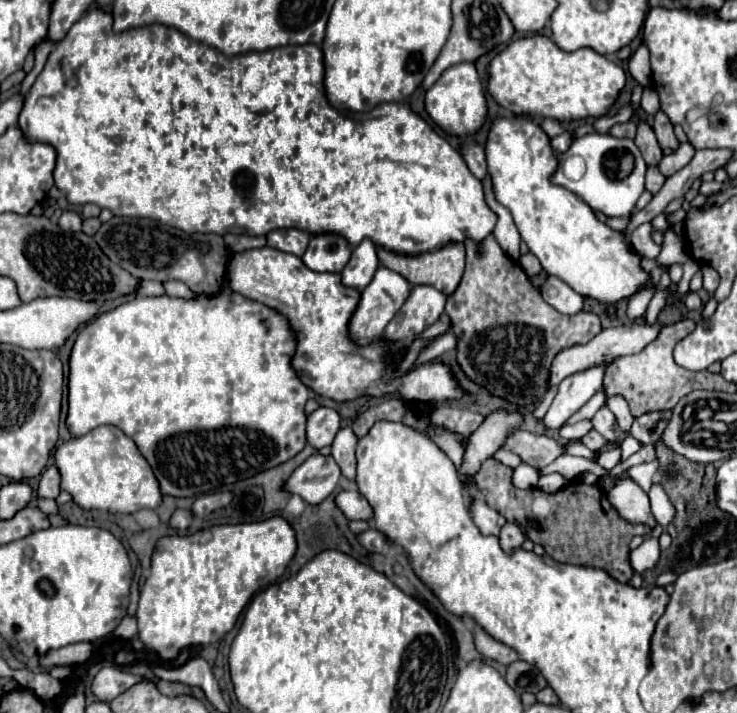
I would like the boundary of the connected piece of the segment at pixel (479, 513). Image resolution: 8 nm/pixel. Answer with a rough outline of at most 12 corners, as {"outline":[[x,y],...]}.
{"outline":[[481,497],[471,503],[477,529],[483,535],[499,535],[505,525],[495,509]]}

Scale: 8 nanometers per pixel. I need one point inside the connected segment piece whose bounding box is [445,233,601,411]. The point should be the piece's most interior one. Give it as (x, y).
(507, 335)

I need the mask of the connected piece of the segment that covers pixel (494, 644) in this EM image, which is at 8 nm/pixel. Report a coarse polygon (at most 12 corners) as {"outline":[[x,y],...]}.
{"outline":[[475,625],[475,647],[483,657],[509,665],[517,651]]}

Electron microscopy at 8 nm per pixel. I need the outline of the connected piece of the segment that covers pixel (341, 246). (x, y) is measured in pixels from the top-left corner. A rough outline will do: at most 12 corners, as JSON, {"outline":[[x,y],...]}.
{"outline":[[319,233],[301,257],[313,271],[343,271],[353,247]]}

